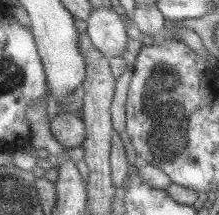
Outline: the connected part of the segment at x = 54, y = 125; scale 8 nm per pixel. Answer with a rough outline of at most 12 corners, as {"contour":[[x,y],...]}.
{"contour":[[60,113],[50,123],[64,148],[84,146],[86,123],[76,114]]}

